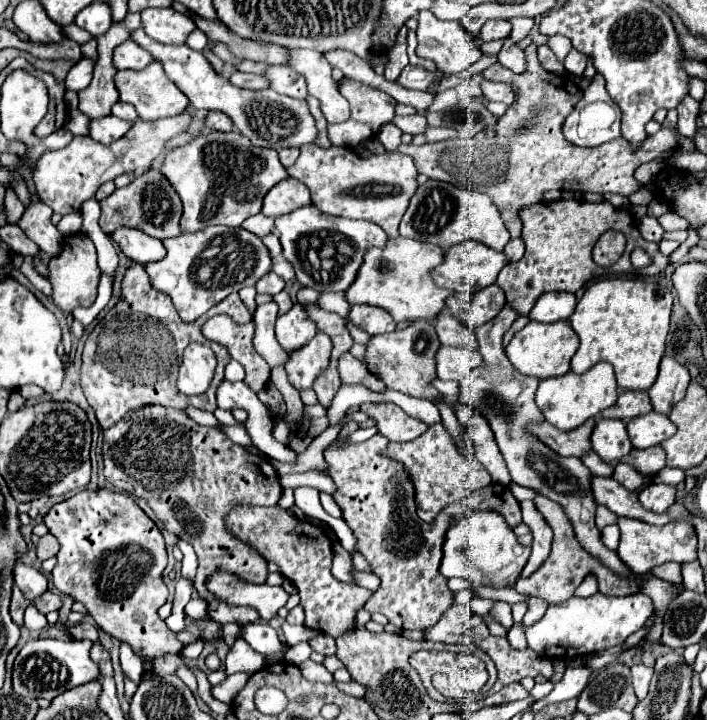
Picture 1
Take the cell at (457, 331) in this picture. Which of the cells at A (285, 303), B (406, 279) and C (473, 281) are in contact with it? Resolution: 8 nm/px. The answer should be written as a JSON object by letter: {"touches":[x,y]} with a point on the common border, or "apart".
{"A":"apart","B":{"touches":[438,313]},"C":"apart"}

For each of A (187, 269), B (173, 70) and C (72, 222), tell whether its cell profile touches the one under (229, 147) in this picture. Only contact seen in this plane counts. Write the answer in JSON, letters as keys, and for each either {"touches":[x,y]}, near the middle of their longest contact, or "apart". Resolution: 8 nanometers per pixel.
{"A":{"touches":[210,226]},"B":{"touches":[252,143]},"C":"apart"}

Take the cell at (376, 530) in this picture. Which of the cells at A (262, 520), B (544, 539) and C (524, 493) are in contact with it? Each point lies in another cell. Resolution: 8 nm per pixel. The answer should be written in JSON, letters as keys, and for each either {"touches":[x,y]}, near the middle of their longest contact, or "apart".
{"A":{"touches":[368,600]},"B":{"touches":[520,511]},"C":{"touches":[513,495]}}

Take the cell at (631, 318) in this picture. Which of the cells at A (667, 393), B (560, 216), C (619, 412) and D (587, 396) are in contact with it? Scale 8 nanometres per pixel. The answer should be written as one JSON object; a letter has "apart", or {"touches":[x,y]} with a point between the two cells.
{"A":{"touches":[657,372]},"B":{"touches":[627,275]},"C":{"touches":[633,389]},"D":{"touches":[598,363]}}

